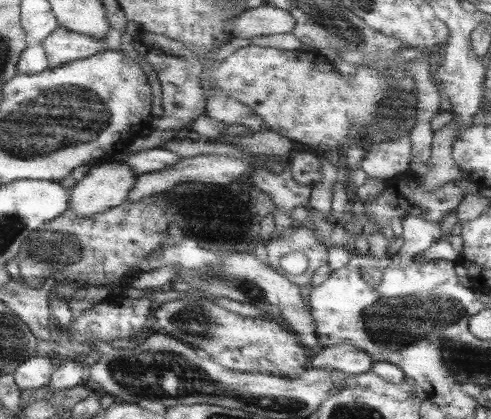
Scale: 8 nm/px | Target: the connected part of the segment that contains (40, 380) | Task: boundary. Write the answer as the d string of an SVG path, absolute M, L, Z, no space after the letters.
M33 356L18 366L14 383L19 391L39 389L49 384L51 361L45 356Z

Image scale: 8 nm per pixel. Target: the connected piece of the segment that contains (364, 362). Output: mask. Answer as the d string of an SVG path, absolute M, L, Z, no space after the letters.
M337 343L309 355L307 366L337 370L349 377L369 371L373 363L372 358L364 350L352 344Z

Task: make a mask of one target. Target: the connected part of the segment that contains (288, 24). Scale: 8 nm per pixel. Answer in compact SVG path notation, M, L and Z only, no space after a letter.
M262 4L238 14L231 23L231 39L287 34L293 31L294 18L283 9Z

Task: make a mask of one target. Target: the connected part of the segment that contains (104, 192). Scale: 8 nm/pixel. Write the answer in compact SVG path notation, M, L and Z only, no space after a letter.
M122 161L91 165L82 180L68 190L68 210L77 216L97 214L122 205L135 185L133 170Z

